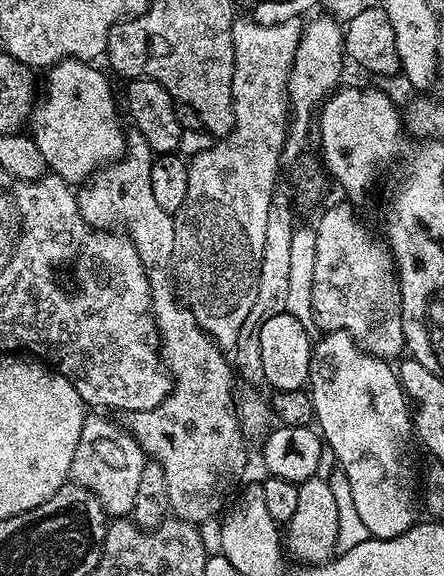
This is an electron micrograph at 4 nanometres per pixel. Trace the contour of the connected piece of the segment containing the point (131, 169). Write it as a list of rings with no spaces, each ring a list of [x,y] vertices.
[[[135,130],[128,133],[127,144],[125,155],[121,159],[94,172],[76,189],[77,205],[82,218],[90,228],[121,229],[133,241],[141,259],[141,265],[145,267],[145,273],[149,279],[149,293],[153,299],[153,317],[157,322],[157,334],[161,338],[159,349],[161,359],[170,365],[185,364],[185,368],[172,369],[173,388],[169,391],[169,397],[151,410],[132,413],[128,417],[127,427],[145,451],[146,457],[163,470],[163,475],[167,478],[170,513],[176,519],[200,526],[212,521],[209,519],[226,507],[225,502],[234,492],[247,466],[246,447],[248,445],[245,437],[241,435],[239,408],[235,400],[233,404],[235,369],[223,349],[201,329],[199,322],[195,322],[195,314],[191,314],[191,310],[185,307],[175,287],[175,281],[171,275],[175,246],[174,213],[162,210],[159,207],[159,201],[155,198],[155,193],[151,190],[151,166],[155,154],[145,144],[143,134]]]

